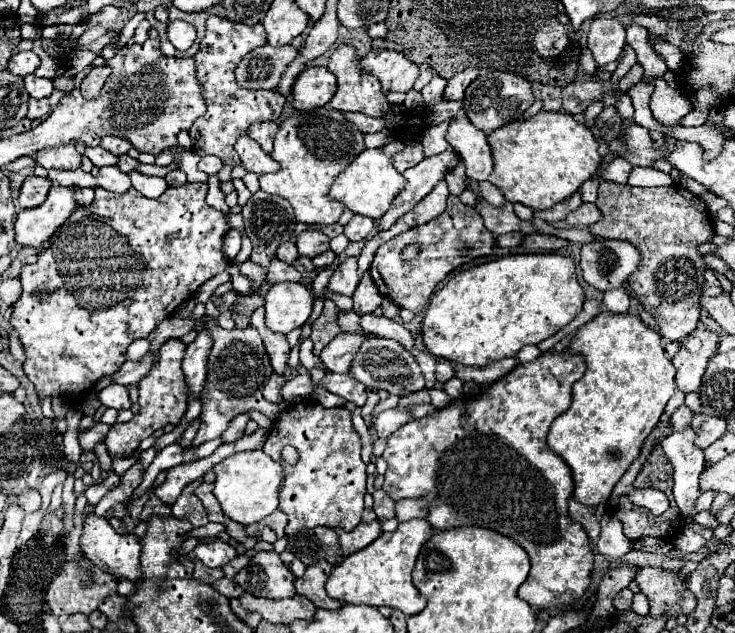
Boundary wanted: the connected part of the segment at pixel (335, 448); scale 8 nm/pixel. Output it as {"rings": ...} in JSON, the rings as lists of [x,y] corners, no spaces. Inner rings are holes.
{"rings":[[[315,401],[295,403],[271,425],[263,451],[285,469],[279,509],[289,517],[287,535],[317,525],[341,527],[345,531],[359,525],[365,497],[365,463],[361,459],[359,435],[351,425],[351,411],[345,407],[327,409],[319,403],[315,405]],[[285,445],[293,445],[299,451],[297,465],[287,465],[281,459]]]}

